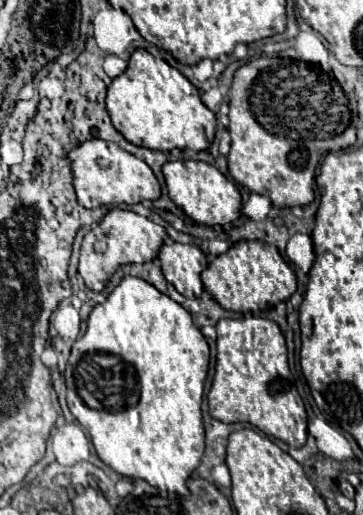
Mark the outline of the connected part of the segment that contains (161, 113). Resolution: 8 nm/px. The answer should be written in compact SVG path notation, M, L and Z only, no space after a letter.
M146 49L132 53L128 69L108 87L106 105L114 127L138 147L204 151L214 141L216 115L202 103L200 91L178 69L160 57L152 57Z

